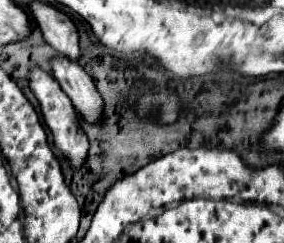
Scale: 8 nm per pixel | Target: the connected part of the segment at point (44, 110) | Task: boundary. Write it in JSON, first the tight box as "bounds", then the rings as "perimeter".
{"bounds":[29,66,89,168],"perimeter":[[[31,66],[29,68],[29,88],[35,94],[35,98],[41,104],[41,114],[45,124],[49,126],[49,130],[53,132],[53,140],[55,146],[71,160],[71,166],[81,168],[85,158],[87,158],[87,148],[89,148],[89,140],[85,136],[85,132],[79,128],[79,120],[77,120],[77,112],[71,104],[71,100],[67,98],[67,94],[61,90],[61,86],[57,84],[57,80],[47,74],[41,66]]]}

